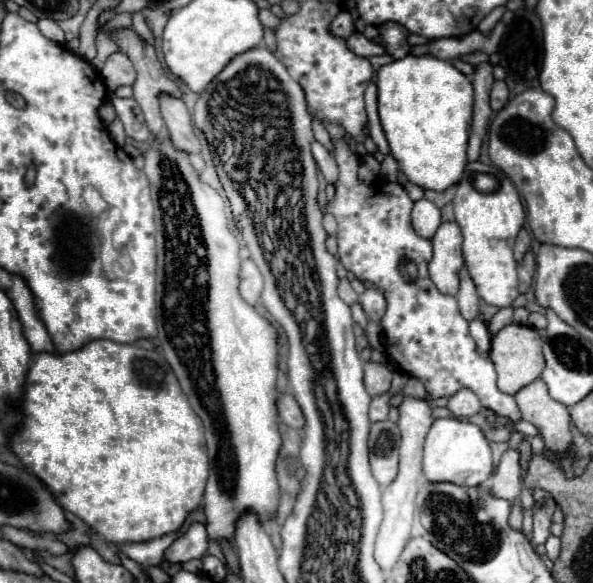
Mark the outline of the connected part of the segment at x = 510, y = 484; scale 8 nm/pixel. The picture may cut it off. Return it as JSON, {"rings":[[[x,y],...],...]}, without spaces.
{"rings":[[[508,449],[502,459],[500,465],[494,471],[492,477],[492,491],[494,497],[506,499],[510,503],[510,517],[508,517],[508,525],[512,529],[522,531],[522,503],[520,503],[520,463],[518,463],[518,451],[516,449]]]}

